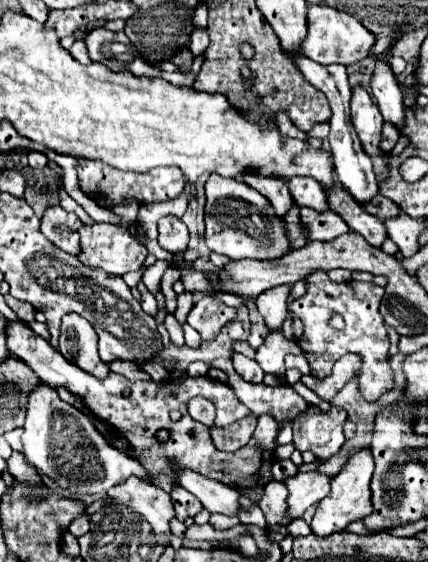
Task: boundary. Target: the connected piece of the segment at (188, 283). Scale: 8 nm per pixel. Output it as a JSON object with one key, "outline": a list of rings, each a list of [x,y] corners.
{"outline":[[[198,271],[196,273],[188,273],[184,279],[182,279],[186,291],[206,291],[210,287],[208,279],[204,277],[204,271]]]}

